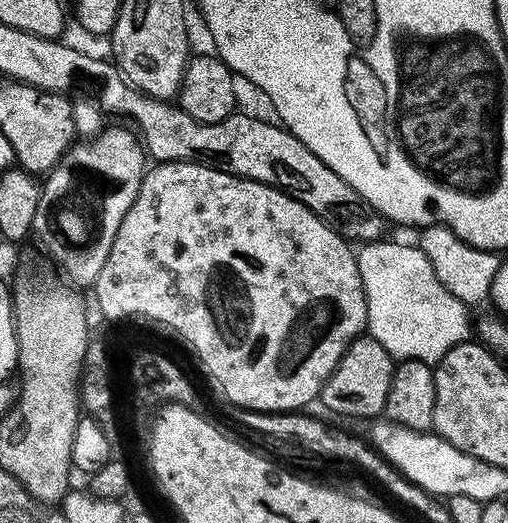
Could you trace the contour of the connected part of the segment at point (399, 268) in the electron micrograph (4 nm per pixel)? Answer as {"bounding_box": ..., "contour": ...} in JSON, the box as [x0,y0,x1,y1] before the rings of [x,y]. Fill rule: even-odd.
{"bounding_box":[356,243,470,365],"contour":[[[365,243],[359,248],[356,264],[362,277],[362,285],[366,293],[366,309],[368,310],[367,334],[392,355],[393,360],[413,359],[429,365],[440,362],[440,358],[454,345],[465,342],[470,335],[469,308],[465,303],[447,291],[446,286],[438,281],[430,261],[416,245],[407,247],[404,243]]]}

